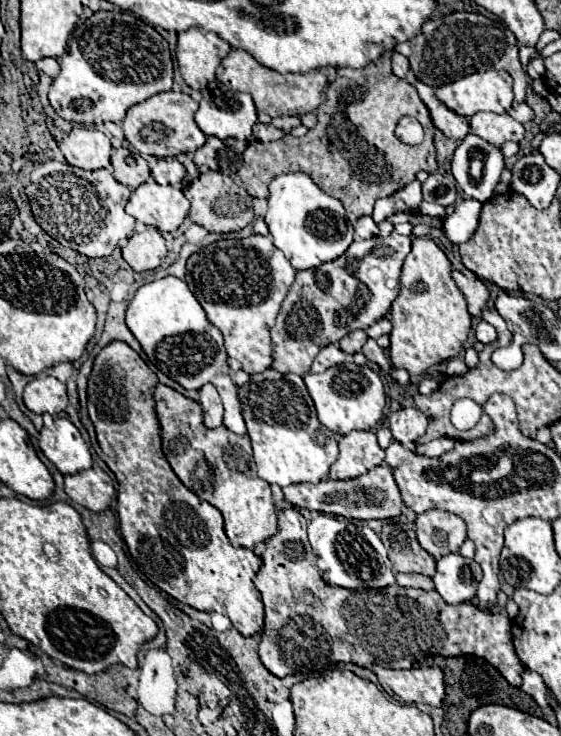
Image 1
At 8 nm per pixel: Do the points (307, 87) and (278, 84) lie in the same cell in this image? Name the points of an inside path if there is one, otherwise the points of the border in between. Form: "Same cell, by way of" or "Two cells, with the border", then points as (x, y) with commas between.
Same cell, by way of (292, 91)

